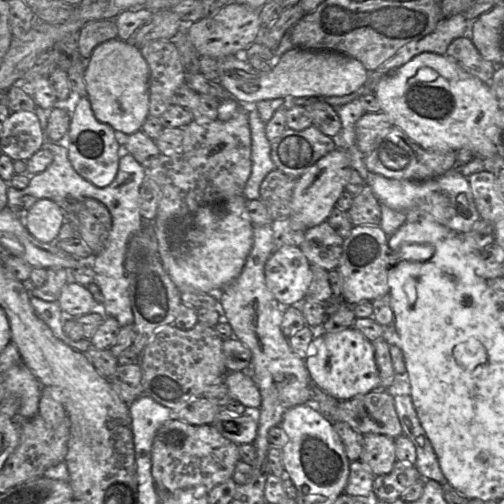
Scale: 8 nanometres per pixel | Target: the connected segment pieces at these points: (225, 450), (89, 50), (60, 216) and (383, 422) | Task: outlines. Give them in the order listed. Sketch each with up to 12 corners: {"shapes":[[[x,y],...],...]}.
{"shapes":[[[174,418],[156,433],[152,477],[169,492],[231,479],[239,446]],[[114,20],[87,22],[77,34],[88,61],[98,45],[117,37]],[[37,199],[25,226],[43,243],[55,243],[65,221],[53,200]],[[388,390],[340,400],[329,410],[362,435],[403,434]]]}

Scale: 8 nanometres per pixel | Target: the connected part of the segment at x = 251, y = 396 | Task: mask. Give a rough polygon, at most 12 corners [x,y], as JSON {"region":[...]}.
{"region":[[228,371],[223,380],[232,400],[251,412],[261,394],[248,371]]}

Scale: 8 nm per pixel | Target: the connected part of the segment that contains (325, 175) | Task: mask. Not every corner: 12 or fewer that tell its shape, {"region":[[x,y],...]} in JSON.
{"region":[[336,147],[297,178],[292,213],[328,220],[351,169]]}

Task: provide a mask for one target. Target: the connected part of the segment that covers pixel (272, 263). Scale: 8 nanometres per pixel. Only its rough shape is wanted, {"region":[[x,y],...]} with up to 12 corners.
{"region":[[299,247],[267,260],[265,281],[283,309],[301,308],[312,281]]}

